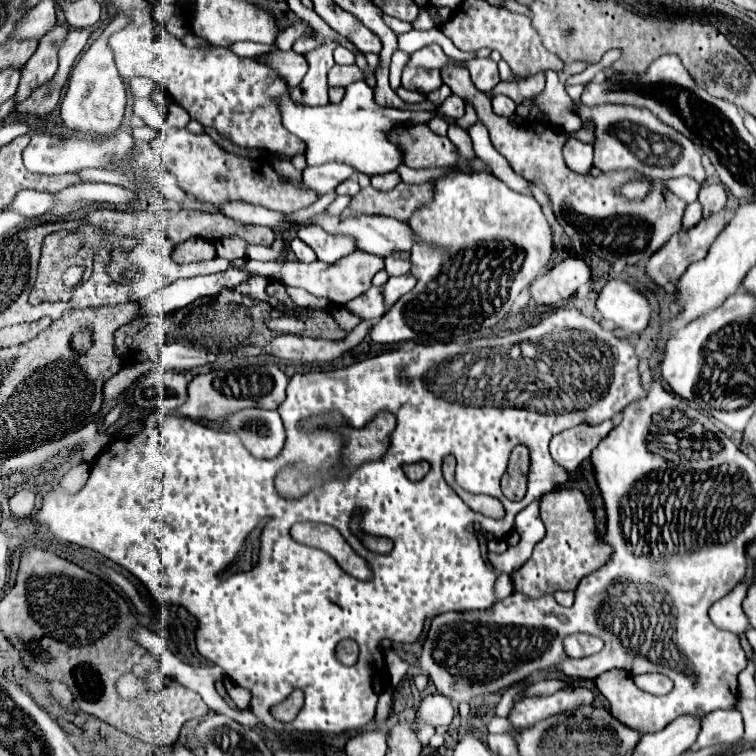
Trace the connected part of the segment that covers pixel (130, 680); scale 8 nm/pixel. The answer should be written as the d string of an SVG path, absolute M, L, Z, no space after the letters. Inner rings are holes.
M125 674L119 682L117 682L117 690L123 698L137 698L139 692L147 690L147 682L143 682L141 678L137 678L135 674Z

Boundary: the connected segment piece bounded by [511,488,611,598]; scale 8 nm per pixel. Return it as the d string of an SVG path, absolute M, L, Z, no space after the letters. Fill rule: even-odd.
M569 488L549 492L541 498L539 508L547 534L535 544L531 558L519 570L511 572L513 592L519 592L527 598L541 598L557 590L573 592L583 576L601 568L611 556L611 548L599 540L593 510L589 508L583 492Z

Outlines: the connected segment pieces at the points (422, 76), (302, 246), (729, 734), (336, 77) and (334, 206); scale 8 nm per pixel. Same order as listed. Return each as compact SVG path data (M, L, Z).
M405 68L401 82L403 82L403 88L417 90L423 94L433 92L443 84L439 70L421 70L421 68Z
M295 238L295 240L291 242L291 250L295 252L297 260L301 260L301 262L313 262L313 260L317 260L315 252L313 252L305 242L301 242L299 238Z
M715 710L701 718L701 730L691 750L735 742L743 736L743 718L739 710Z
M357 64L353 66L333 66L329 72L329 86L347 86L351 80L365 80L365 70Z
M338 196L327 208L326 212L332 215L340 215L351 201L350 196Z

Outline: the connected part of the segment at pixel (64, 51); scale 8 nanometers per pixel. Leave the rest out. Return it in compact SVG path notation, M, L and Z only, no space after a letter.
M71 28L67 38L63 40L63 44L59 46L59 64L63 64L63 68L73 66L75 58L79 56L79 52L87 44L87 40L89 40L89 30Z

